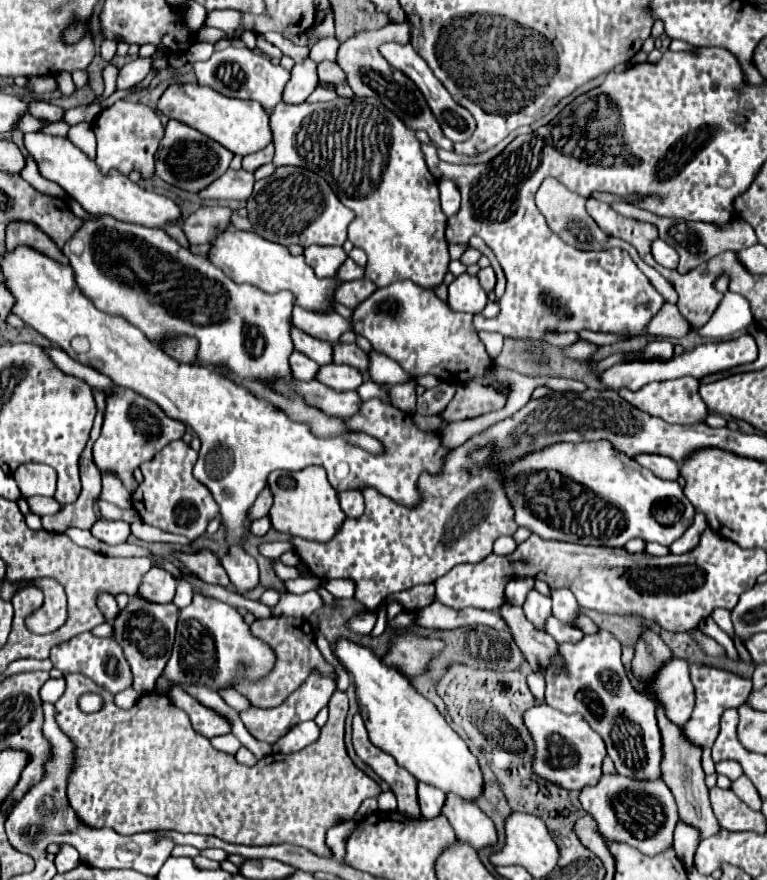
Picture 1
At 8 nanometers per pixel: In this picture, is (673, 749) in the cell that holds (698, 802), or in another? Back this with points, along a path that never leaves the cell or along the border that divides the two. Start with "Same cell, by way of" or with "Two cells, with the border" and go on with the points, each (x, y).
Same cell, by way of (688, 778)

